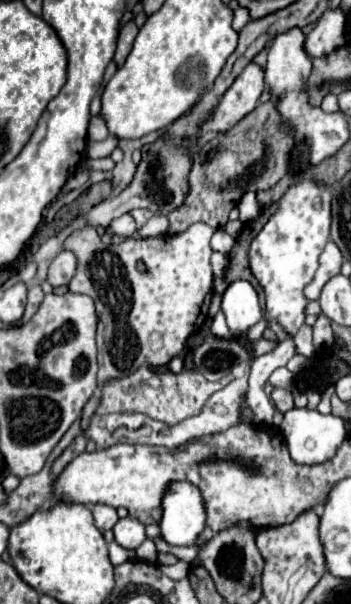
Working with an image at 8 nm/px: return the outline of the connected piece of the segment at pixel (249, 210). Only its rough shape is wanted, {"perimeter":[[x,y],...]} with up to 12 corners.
{"perimeter":[[246,193],[238,203],[242,223],[258,219],[256,193]]}

